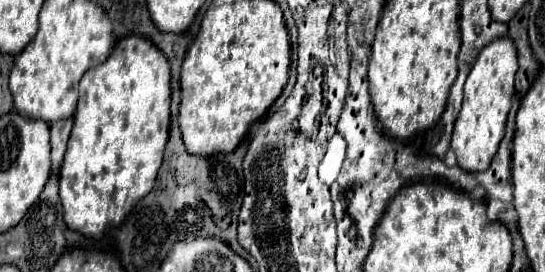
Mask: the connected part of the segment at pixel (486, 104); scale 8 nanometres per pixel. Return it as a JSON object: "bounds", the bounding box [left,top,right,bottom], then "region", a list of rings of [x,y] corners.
{"bounds":[451,40,517,172],"region":[[[493,40],[477,54],[467,82],[463,106],[455,122],[451,148],[457,156],[457,164],[465,172],[483,172],[489,168],[493,156],[497,154],[499,142],[505,136],[505,122],[511,110],[511,98],[515,94],[515,72],[517,72],[517,48],[513,40]]]}

